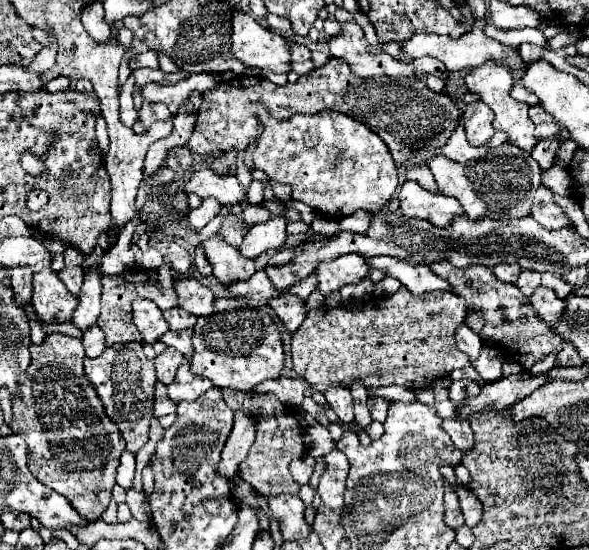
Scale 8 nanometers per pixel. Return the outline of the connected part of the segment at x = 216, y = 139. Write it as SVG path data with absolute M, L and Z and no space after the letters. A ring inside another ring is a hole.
M332 58L322 68L300 76L298 82L274 86L262 76L240 76L224 82L216 90L204 94L202 108L198 108L198 124L188 140L192 152L212 154L230 148L246 150L258 138L258 124L250 112L250 104L262 104L272 118L286 120L296 112L316 114L322 110L338 110L374 130L390 148L396 166L404 168L418 158L416 152L438 152L460 124L462 110L456 100L444 92L432 92L422 80L414 78L412 90L406 90L406 78L358 78L344 60Z

